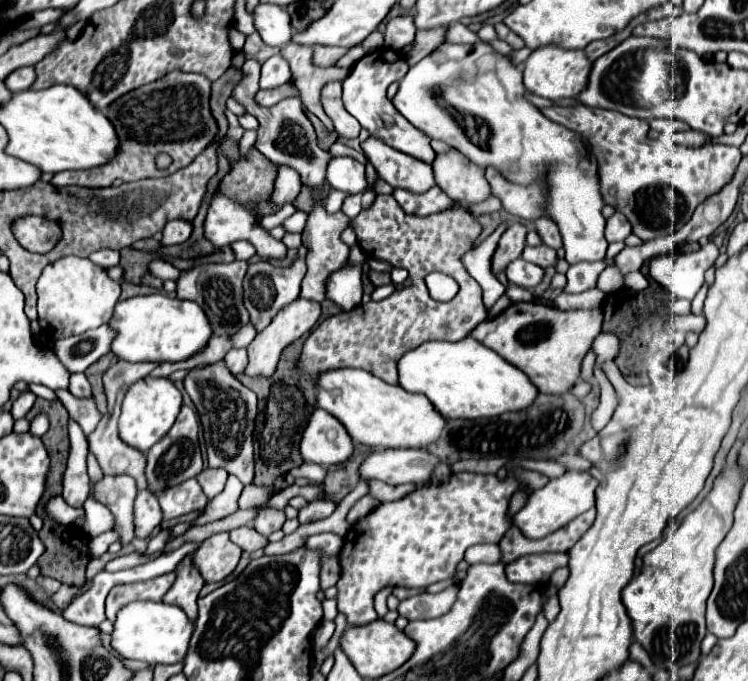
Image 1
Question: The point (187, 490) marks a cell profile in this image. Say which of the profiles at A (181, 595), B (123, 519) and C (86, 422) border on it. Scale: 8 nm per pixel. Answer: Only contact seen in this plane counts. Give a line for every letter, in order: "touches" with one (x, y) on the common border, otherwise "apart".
A: apart
B: apart
C: apart

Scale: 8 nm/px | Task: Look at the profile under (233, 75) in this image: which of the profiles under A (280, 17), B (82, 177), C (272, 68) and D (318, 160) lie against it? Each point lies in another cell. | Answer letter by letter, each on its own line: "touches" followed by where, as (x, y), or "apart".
A: apart
B: touches (212, 115)
C: apart
D: touches (237, 82)

